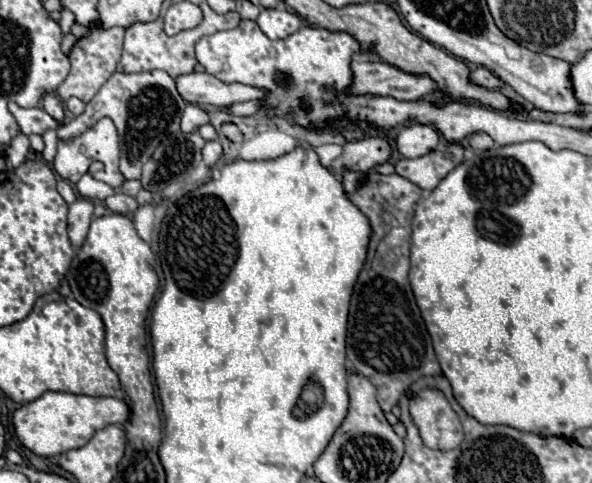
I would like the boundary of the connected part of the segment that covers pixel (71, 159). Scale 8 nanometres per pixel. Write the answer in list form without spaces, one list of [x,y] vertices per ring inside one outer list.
[[[102,118],[92,128],[88,128],[82,136],[78,136],[70,142],[58,142],[58,154],[56,154],[56,160],[54,160],[54,168],[64,180],[68,180],[70,184],[76,184],[76,180],[80,180],[80,176],[84,176],[88,172],[92,162],[100,162],[102,168],[98,172],[94,172],[94,178],[110,184],[114,190],[120,190],[124,176],[118,170],[118,160],[120,160],[120,148],[118,148],[116,126],[110,118]]]

